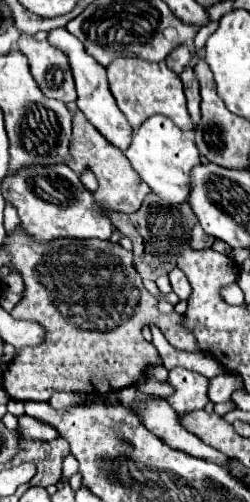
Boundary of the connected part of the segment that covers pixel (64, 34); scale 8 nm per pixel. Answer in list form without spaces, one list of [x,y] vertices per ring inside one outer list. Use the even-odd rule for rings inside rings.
[[[64,27],[52,29],[48,41],[50,41],[54,47],[62,49],[62,51],[66,53],[66,57],[70,59],[72,75],[74,75],[76,91],[78,91],[78,99],[76,99],[78,109],[86,115],[86,119],[88,119],[114,147],[118,147],[122,153],[126,153],[126,149],[130,147],[130,139],[132,139],[134,129],[130,127],[130,123],[126,121],[126,117],[124,117],[122,111],[118,109],[118,105],[116,105],[116,101],[114,101],[114,97],[112,97],[112,93],[110,93],[110,89],[108,89],[106,69],[104,69],[100,63],[96,63],[96,61],[86,53],[84,45],[82,45],[74,35],[70,35]]]

